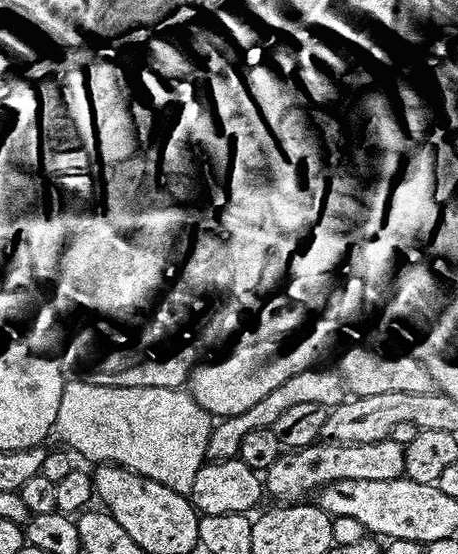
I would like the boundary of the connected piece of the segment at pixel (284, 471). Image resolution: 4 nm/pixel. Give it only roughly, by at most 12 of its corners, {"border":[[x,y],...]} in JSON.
{"border":[[319,441],[280,458],[264,491],[282,505],[336,481],[405,476],[406,448]]}

